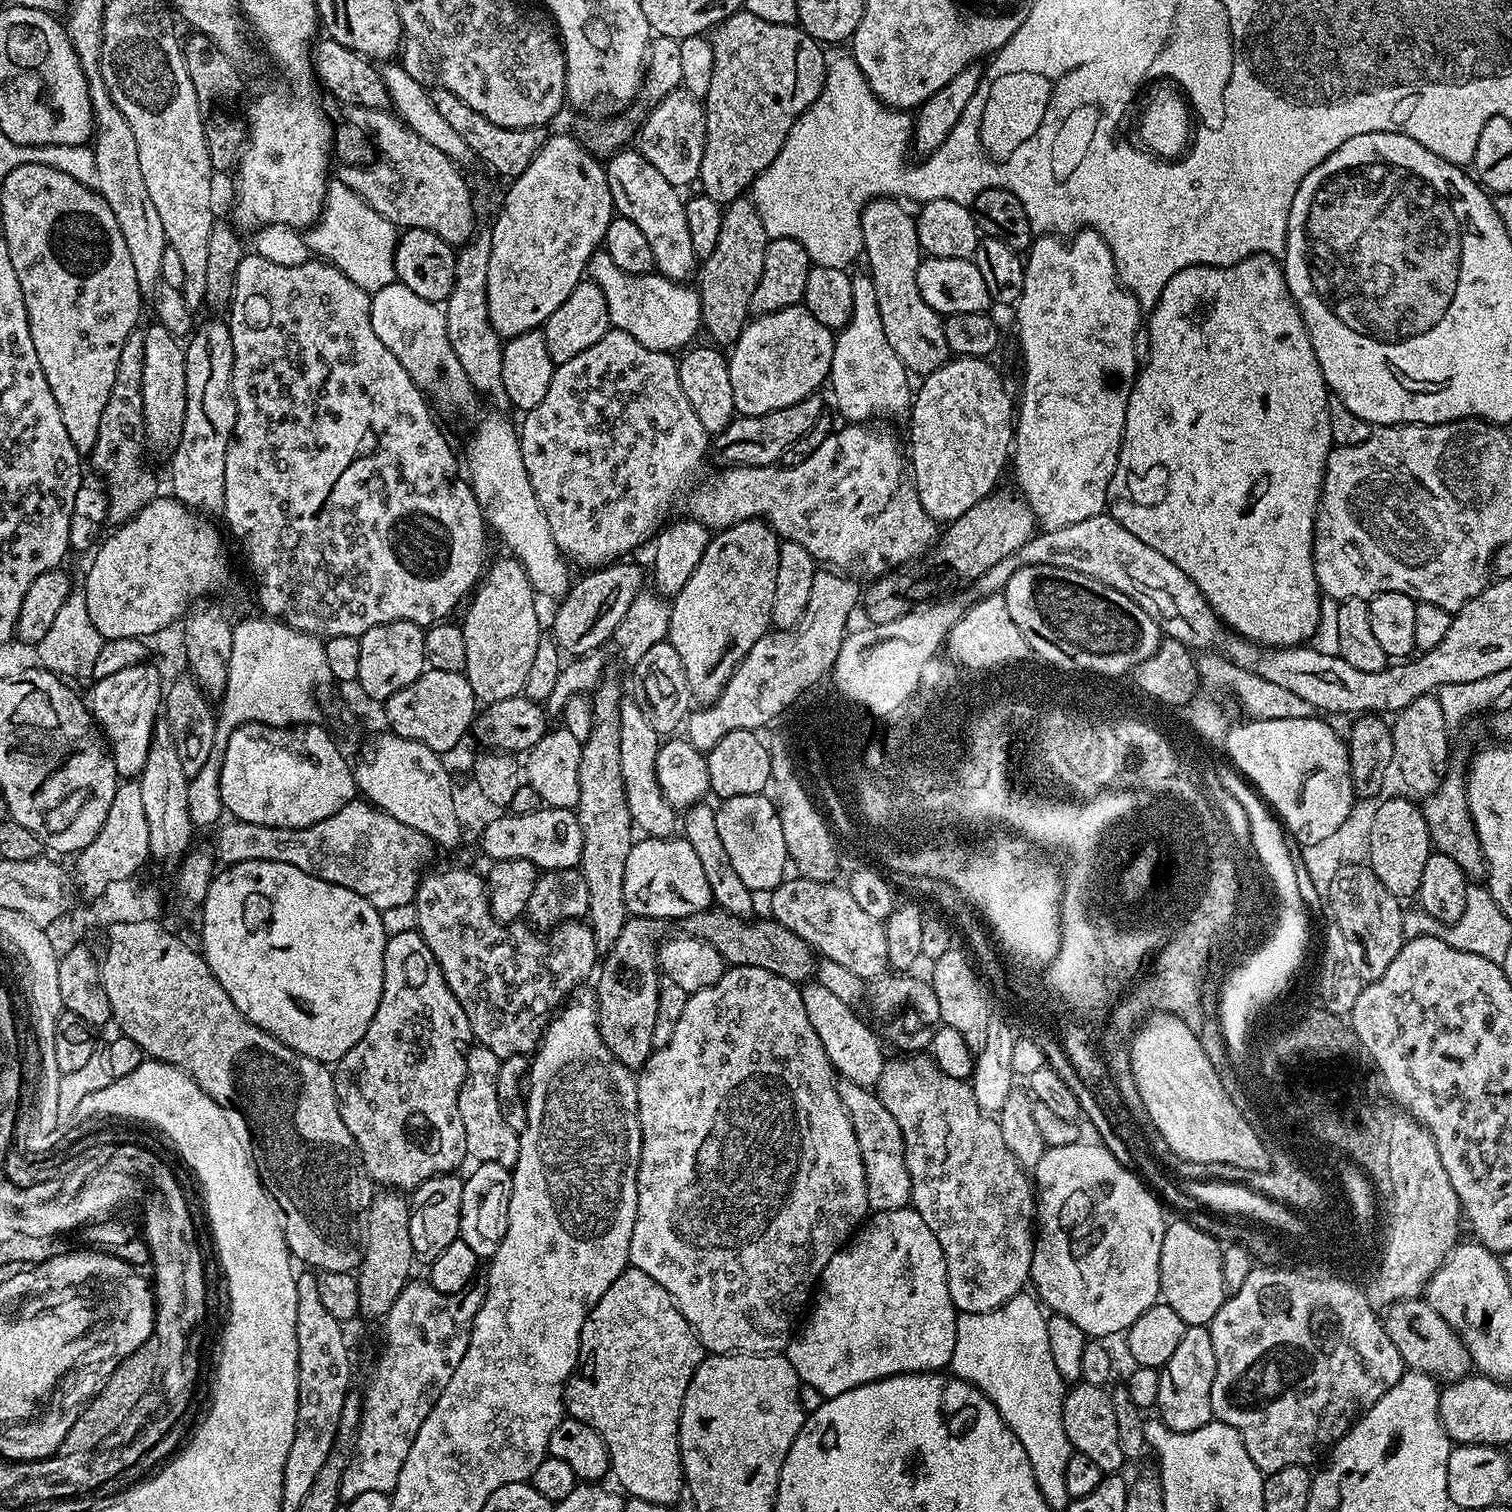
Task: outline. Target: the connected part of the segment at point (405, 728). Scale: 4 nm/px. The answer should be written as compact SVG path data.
M428 668L410 686L402 686L398 694L394 694L389 700L383 701L388 727L393 733L404 739L412 739L428 746L430 750L439 754L447 754L451 748L456 748L460 744L460 739L464 735L469 735L474 721L478 715L478 701L474 690L470 690L470 682L463 672L451 672L450 670L438 670Z

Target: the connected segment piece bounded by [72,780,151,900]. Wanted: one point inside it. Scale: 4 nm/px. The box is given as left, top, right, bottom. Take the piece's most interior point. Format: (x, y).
(120, 849)

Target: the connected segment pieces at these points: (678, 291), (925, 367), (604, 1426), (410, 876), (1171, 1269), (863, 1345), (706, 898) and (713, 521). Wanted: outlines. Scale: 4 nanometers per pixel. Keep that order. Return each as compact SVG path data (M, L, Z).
M603 250L592 255L587 275L606 298L609 325L630 334L634 342L642 342L642 346L650 350L675 353L676 348L687 349L695 341L692 339L695 338L696 331L701 331L700 293L687 283L667 280L659 274L626 274L626 270L618 270L618 266L614 266L610 254Z
M881 198L870 201L864 207L860 216L864 235L862 256L868 259L866 271L874 282L878 310L882 313L882 330L886 330L890 346L894 346L894 354L902 358L909 373L927 374L947 364L950 353L941 313L926 306L926 302L922 302L922 294L918 294L918 266L922 249L918 242L915 215L911 211L908 213L903 206L899 199Z
M629 1266L622 1274L618 1274L610 1290L606 1290L606 1294L602 1294L602 1298L598 1298L598 1302L590 1310L580 1335L578 1371L568 1380L568 1385L564 1388L564 1411L571 1419L586 1422L586 1426L598 1430L602 1442L606 1442L606 1450L612 1463L611 1475L618 1478L620 1488L628 1491L629 1497L676 1506L679 1505L680 1495L682 1497L685 1495L684 1467L680 1461L680 1415L682 1414L682 1402L686 1398L686 1390L690 1386L690 1378L694 1378L694 1370L698 1370L705 1355L706 1350L702 1342L696 1337L696 1332L690 1326L690 1322L686 1322L684 1315L677 1310L672 1297L666 1290L662 1290L662 1286L658 1286L658 1282L654 1282L654 1278L650 1278L650 1274L637 1268Z
M360 798L351 800L338 810L338 814L309 828L275 828L229 819L221 823L215 832L214 856L221 865L251 860L286 862L290 866L298 866L298 870L306 870L306 874L314 878L346 886L354 890L354 894L362 894L370 906L381 910L390 906L406 906L415 901L416 888L425 871L424 863L434 851L434 843L426 834L403 825Z
M1176 1218L1173 1224L1171 1221L1165 1227L1160 1259L1160 1294L1163 1303L1168 1304L1170 1310L1175 1310L1184 1324L1207 1326L1224 1305L1223 1253L1221 1241L1215 1240L1210 1234L1202 1234L1202 1230L1190 1226L1190 1222L1182 1218Z
M909 1206L898 1210L886 1210L885 1212L872 1212L867 1217L866 1223L849 1239L845 1247L839 1248L826 1262L818 1281L818 1291L814 1296L814 1303L811 1305L802 1327L795 1333L793 1339L789 1340L786 1355L790 1366L798 1374L801 1385L813 1388L816 1392L821 1392L821 1397L837 1396L846 1390L854 1390L854 1386L869 1384L882 1378L890 1378L898 1374L907 1372L939 1372L947 1369L952 1363L954 1354L954 1338L956 1337L956 1307L952 1304L952 1299L948 1293L948 1267L942 1246L938 1246L938 1238L934 1238L934 1230L922 1222L922 1218L917 1214L915 1208Z
M640 838L626 858L624 897L629 913L645 920L682 922L690 914L713 907L710 883L702 870L701 859L685 838Z
M851 422L843 425L845 428L837 427L812 454L810 454L800 465L785 466L735 466L721 467L721 472L716 472L713 476L705 478L701 484L696 484L692 488L692 493L688 496L688 512L687 515L693 520L702 522L709 530L719 530L721 528L729 528L738 522L746 522L747 520L762 520L766 524L772 525L776 531L776 535L781 541L789 540L790 542L798 542L798 546L802 546L824 566L835 566L837 569L849 568L852 572L861 572L867 578L879 578L885 574L891 573L893 570L900 570L903 564L908 564L911 560L916 560L919 556L924 556L933 551L934 545L938 540L937 521L930 518L930 514L926 514L926 510L922 506L922 502L916 493L915 483L910 475L909 469L906 467L906 452L896 441L896 436L892 432L887 432L884 426L869 426L868 424L854 424Z

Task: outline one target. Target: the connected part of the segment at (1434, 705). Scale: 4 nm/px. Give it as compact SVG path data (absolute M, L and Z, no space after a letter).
M1435 695L1419 696L1398 712L1391 723L1393 763L1406 787L1418 796L1432 795L1448 773L1448 730Z

